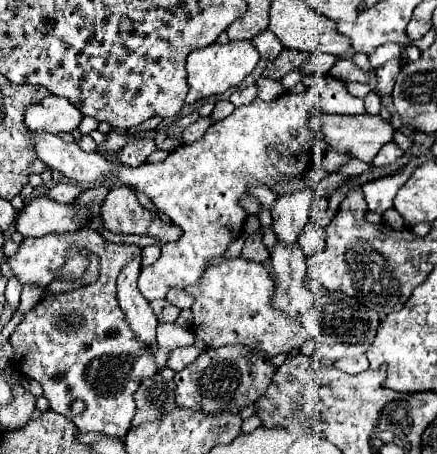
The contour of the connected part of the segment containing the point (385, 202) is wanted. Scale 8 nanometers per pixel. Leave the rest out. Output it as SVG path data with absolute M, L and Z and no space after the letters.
M413 158L399 172L395 172L391 176L377 178L377 180L371 180L371 182L365 182L363 184L363 194L365 194L365 202L367 202L369 210L383 216L389 208L393 208L393 198L395 198L397 190L409 180L409 176L417 168L417 164L419 164L419 158Z

